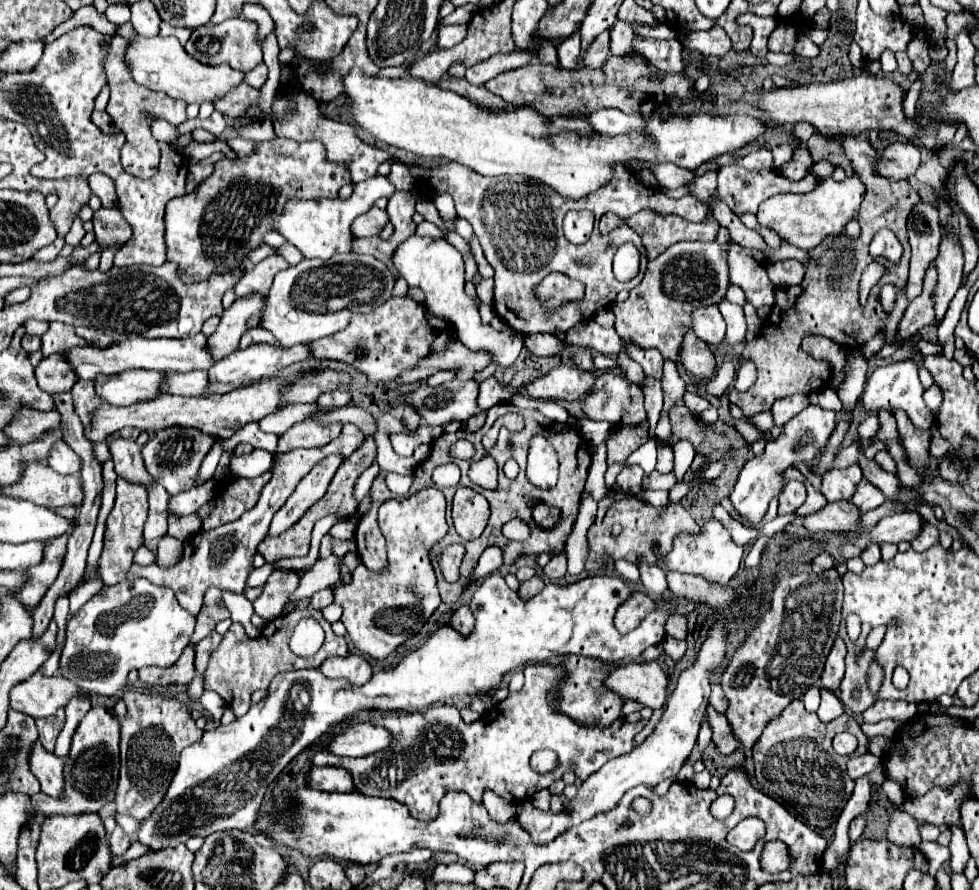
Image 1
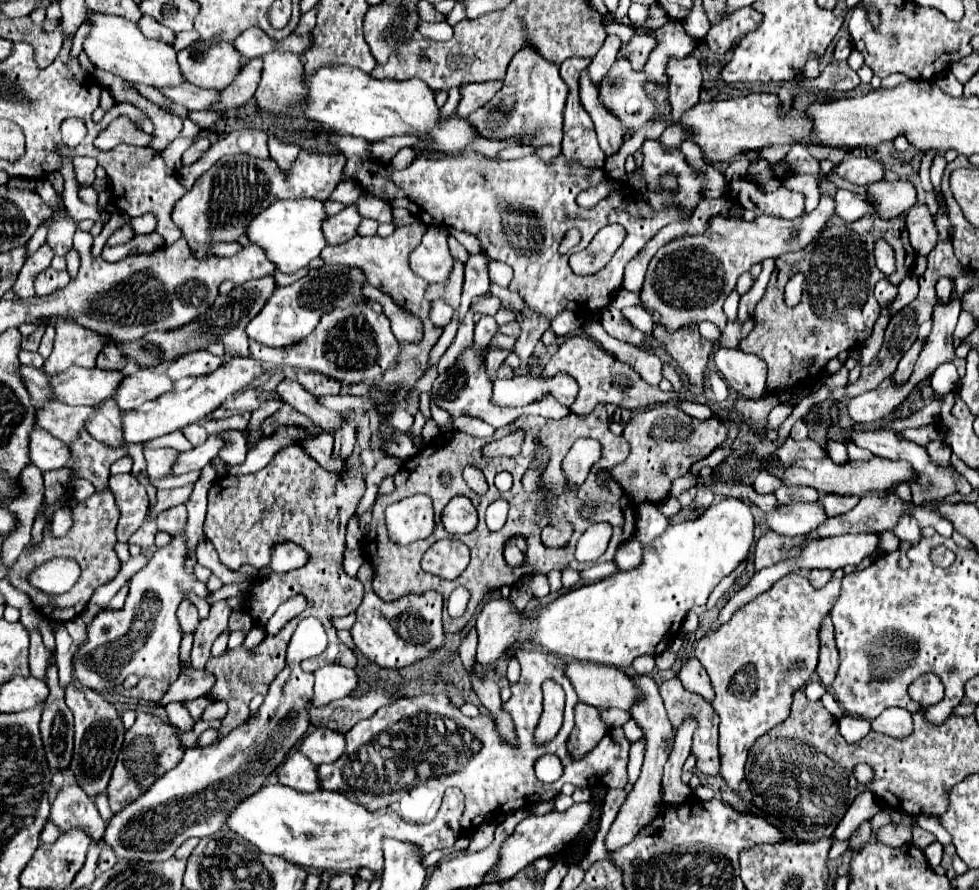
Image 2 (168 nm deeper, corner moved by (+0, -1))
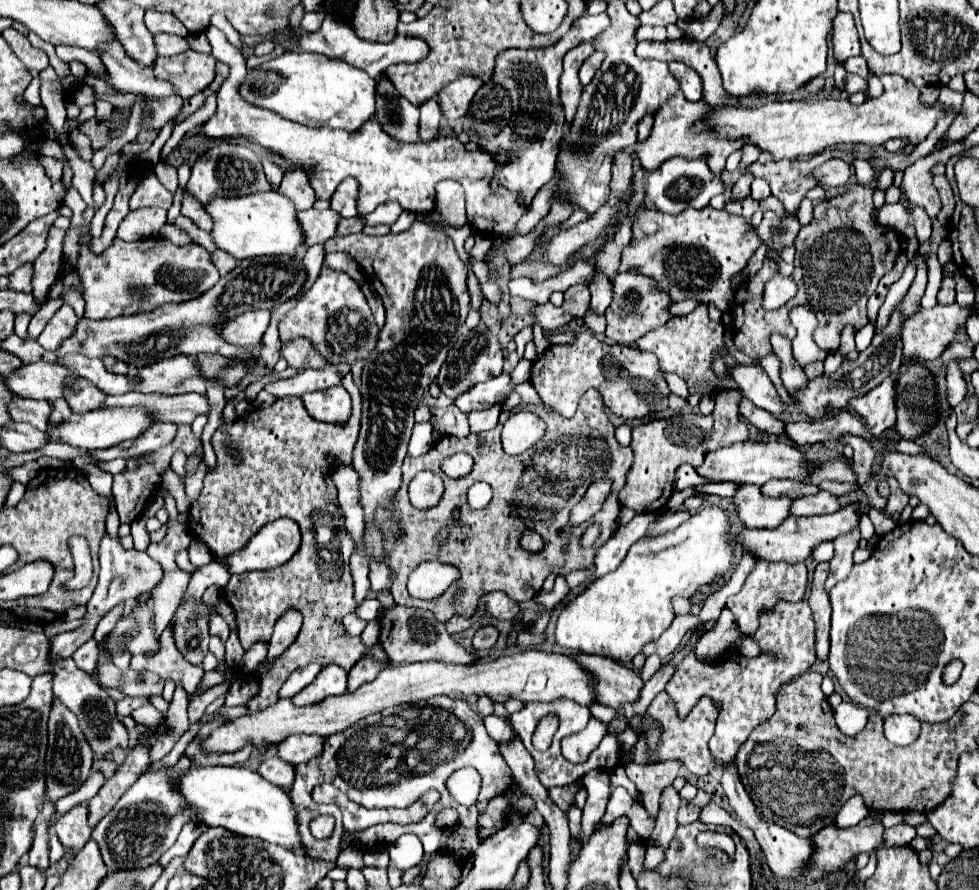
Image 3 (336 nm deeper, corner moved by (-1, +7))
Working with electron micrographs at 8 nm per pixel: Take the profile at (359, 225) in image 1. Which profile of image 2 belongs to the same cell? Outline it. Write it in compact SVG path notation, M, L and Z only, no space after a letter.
M346 206L342 212L328 216L322 224L322 234L326 236L326 242L330 246L334 244L342 244L346 240L350 240L352 236L356 236L356 228L360 224L362 216L358 214L358 210L354 206Z

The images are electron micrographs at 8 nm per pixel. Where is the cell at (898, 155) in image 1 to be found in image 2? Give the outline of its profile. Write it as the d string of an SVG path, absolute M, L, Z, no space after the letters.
M844 158L836 174L852 184L874 184L884 178L884 164L872 158Z

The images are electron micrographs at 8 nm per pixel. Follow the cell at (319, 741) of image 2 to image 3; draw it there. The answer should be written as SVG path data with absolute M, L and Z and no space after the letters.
M303 734L303 736L289 736L287 740L279 742L277 746L279 756L291 764L301 764L307 760L313 760L323 752L323 738L315 734Z

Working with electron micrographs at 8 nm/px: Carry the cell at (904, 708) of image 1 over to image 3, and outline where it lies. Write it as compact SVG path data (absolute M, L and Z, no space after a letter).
M899 714L899 716L889 716L883 722L883 732L889 742L897 746L907 746L919 738L919 728L921 722L915 720L911 714Z

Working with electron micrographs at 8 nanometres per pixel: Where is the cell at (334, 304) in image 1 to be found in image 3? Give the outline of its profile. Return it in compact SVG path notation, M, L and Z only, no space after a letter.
M255 310L237 316L235 320L223 326L223 338L231 344L239 346L259 346L265 330L269 328L271 312L269 310Z

